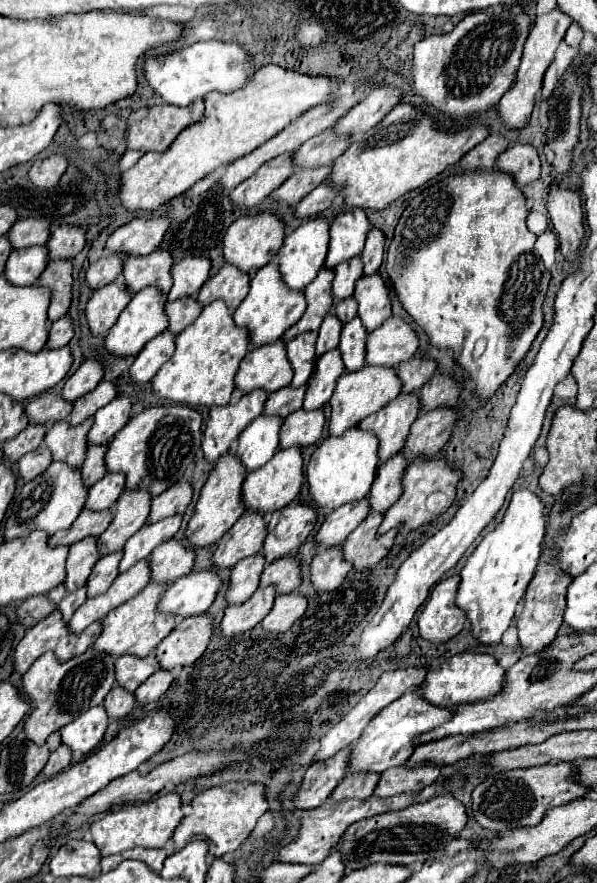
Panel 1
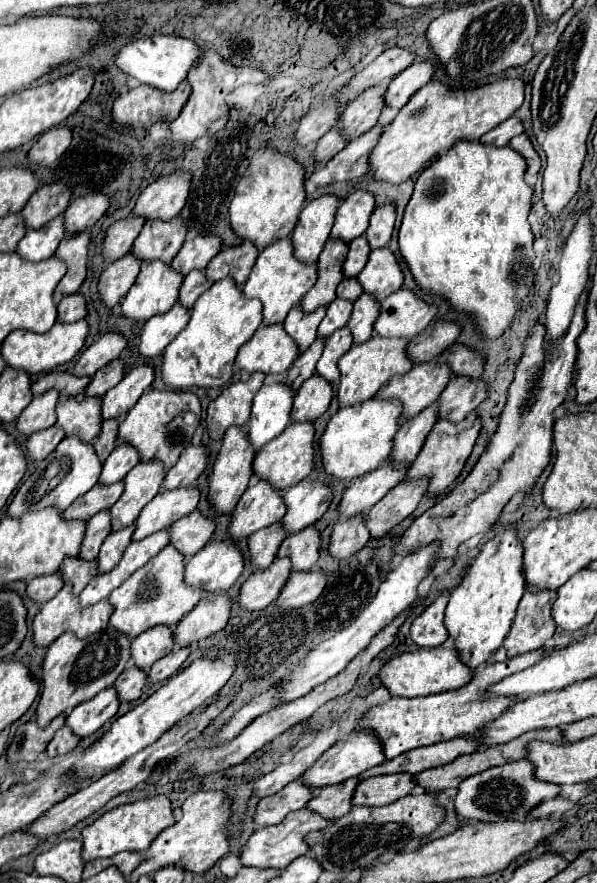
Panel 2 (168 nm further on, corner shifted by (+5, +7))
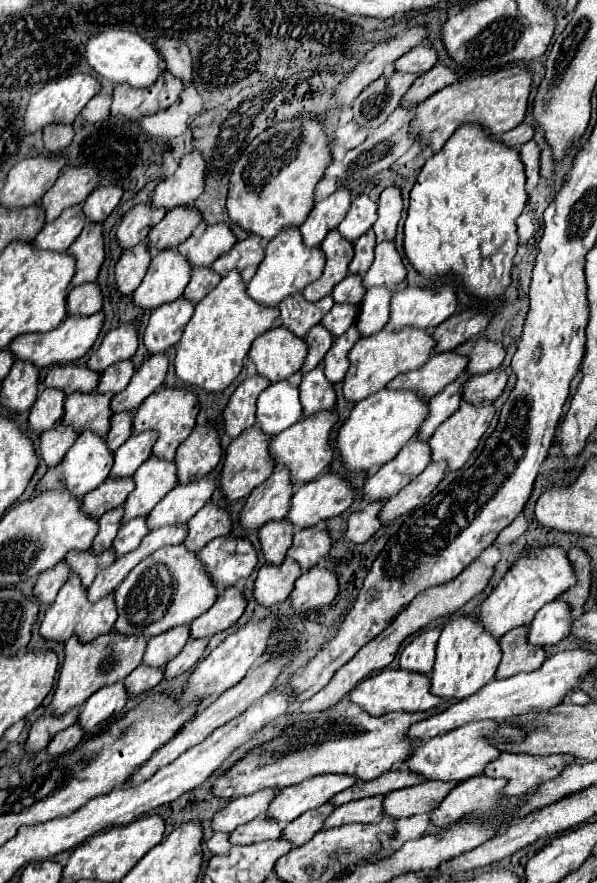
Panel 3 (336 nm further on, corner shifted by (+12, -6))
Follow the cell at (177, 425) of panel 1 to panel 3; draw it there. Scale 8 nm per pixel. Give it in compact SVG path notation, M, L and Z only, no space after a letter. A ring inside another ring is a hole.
M159 389L153 395L149 395L139 405L139 409L135 411L135 415L133 415L133 433L157 431L157 441L153 445L151 455L173 461L177 447L193 431L197 413L199 413L199 401L191 391L187 391L187 389Z

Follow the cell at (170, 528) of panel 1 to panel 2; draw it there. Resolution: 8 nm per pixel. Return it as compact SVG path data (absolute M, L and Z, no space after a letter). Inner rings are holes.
M180 486L176 490L162 490L154 500L150 500L138 520L134 540L142 540L156 530L172 526L182 516L196 510L200 500L200 490L196 486Z

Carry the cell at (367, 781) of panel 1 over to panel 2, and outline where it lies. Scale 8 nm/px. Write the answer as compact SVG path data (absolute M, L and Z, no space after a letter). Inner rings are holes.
M346 780L340 784L332 784L332 786L324 786L318 792L314 792L312 800L306 804L306 808L310 812L320 814L322 818L330 818L336 820L344 814L348 814L352 810L352 794L356 788L358 780Z

